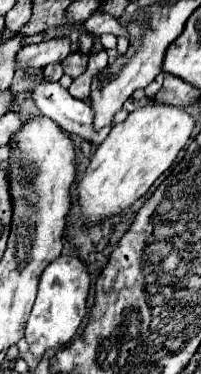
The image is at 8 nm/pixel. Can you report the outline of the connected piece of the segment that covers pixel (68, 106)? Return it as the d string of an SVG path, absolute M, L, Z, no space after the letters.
M28 73L24 75L30 83L34 83L32 99L36 107L42 111L44 117L50 117L56 121L66 133L78 135L92 145L100 145L106 135L110 133L112 125L102 127L100 131L94 129L94 111L90 111L90 105L86 105L80 99L74 99L68 89L60 87L60 83L46 83L42 81L42 75Z

